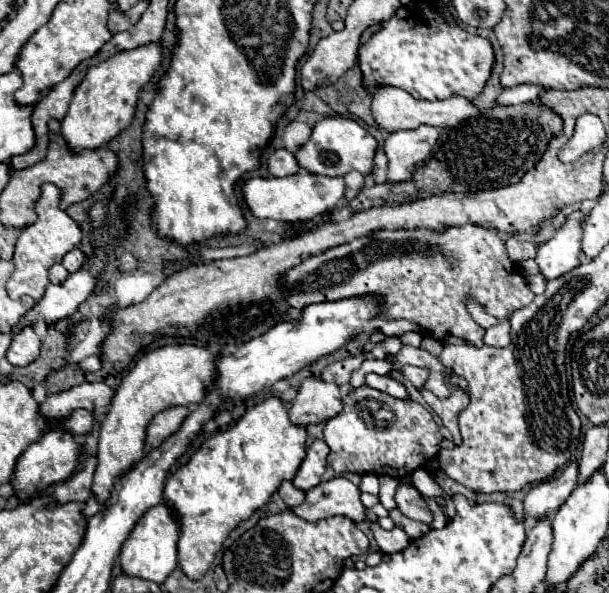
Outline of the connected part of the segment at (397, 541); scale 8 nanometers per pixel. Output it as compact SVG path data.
M373 520L373 522L369 522L369 528L371 528L371 532L373 532L373 536L375 536L375 542L377 542L377 546L379 546L379 550L383 552L383 554L393 554L393 552L401 552L401 550L405 550L407 548L407 544L409 544L409 536L401 530L401 528L393 528L393 530L383 530L379 524L377 524L377 520Z

